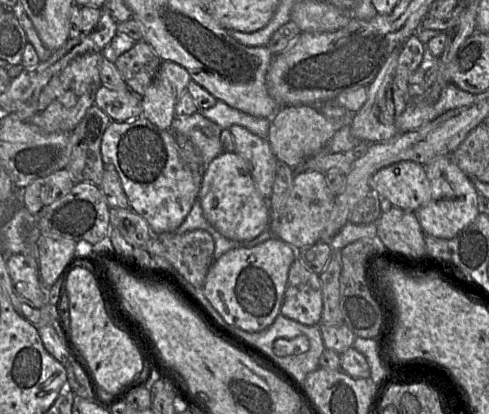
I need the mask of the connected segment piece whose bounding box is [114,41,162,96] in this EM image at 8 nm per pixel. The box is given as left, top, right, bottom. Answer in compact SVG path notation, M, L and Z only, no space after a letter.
M139 41L114 62L128 88L142 96L154 80L162 60L145 41Z

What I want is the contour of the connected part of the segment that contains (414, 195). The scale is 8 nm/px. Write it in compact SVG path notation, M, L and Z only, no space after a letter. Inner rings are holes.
M413 161L397 162L378 170L369 184L372 193L406 211L417 211L431 195L425 166Z

